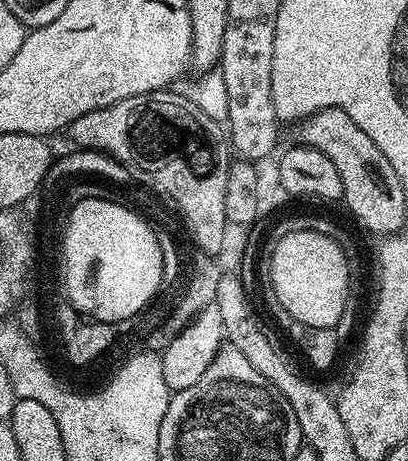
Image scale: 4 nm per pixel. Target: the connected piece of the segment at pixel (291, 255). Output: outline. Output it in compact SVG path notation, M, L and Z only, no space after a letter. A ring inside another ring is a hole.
M315 231L290 232L271 249L273 292L285 311L315 329L338 327L349 302L350 268L338 243Z

